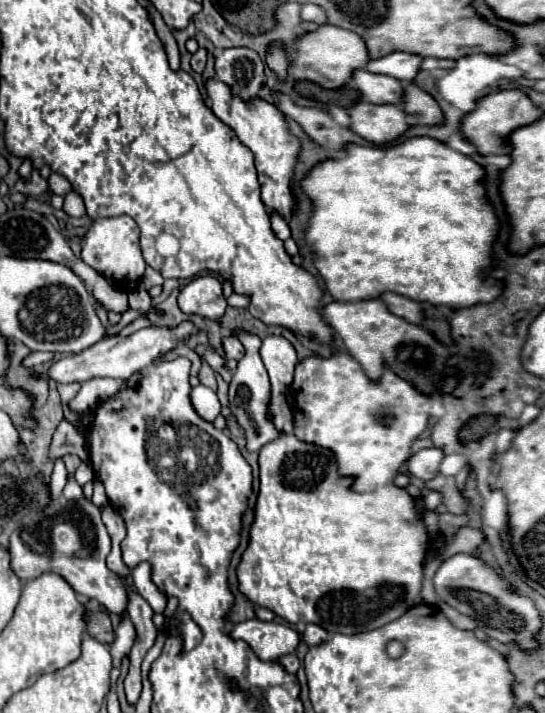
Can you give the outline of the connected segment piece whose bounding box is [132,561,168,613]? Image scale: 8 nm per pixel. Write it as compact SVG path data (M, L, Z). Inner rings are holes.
M148 561L138 563L132 569L132 579L134 579L134 587L138 589L138 593L150 603L150 607L156 613L162 613L166 609L166 595L156 587L156 583L152 581L152 565Z

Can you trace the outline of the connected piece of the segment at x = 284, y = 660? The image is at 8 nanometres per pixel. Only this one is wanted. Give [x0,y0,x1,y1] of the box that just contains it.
[278,653,300,673]

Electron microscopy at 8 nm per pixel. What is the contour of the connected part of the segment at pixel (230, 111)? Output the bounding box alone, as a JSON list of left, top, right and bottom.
[206,77,300,219]

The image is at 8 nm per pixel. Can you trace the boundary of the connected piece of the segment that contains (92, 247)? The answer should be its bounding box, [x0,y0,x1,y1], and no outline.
[80,217,146,289]

